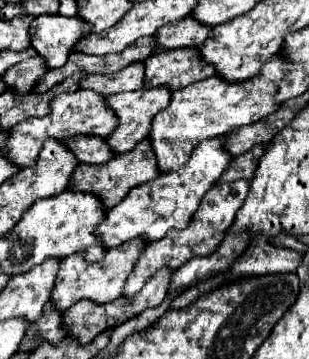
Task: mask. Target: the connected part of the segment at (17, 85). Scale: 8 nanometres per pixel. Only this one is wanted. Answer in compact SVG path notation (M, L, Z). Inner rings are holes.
M35 56L35 58L27 58L15 66L11 66L1 80L5 82L5 86L9 90L13 90L15 94L29 94L31 88L35 86L35 82L41 78L41 74L47 70L47 66L43 64L43 58Z

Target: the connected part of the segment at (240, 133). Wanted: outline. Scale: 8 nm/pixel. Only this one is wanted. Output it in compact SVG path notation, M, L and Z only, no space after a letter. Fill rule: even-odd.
M259 120L251 126L241 126L239 130L231 130L225 136L225 144L223 148L231 154L231 156L239 156L247 150L251 150L255 144L263 142L267 144L273 138L273 132L269 132L269 124L267 120Z

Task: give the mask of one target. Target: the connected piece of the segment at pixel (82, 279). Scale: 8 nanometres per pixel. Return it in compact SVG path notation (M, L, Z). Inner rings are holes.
M127 242L127 246L117 246L117 248L107 250L103 260L95 264L87 264L83 252L63 258L59 264L53 292L51 292L51 302L55 310L65 312L67 308L71 308L75 302L83 298L95 304L105 304L105 302L119 298L123 290L123 282L127 280L127 274L131 274L131 266L135 266L135 258L139 258L141 252L143 252L143 246L139 246L139 242Z

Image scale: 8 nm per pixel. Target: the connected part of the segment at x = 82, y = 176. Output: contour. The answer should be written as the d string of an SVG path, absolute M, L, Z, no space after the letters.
M141 140L131 152L127 154L115 154L107 164L97 164L97 166L89 166L89 164L79 164L67 184L67 190L71 192L85 192L85 194L93 194L101 200L103 208L109 210L113 206L117 206L131 188L141 186L149 180L155 180L159 176L157 170L157 162L155 162L155 154L149 146L149 140Z

